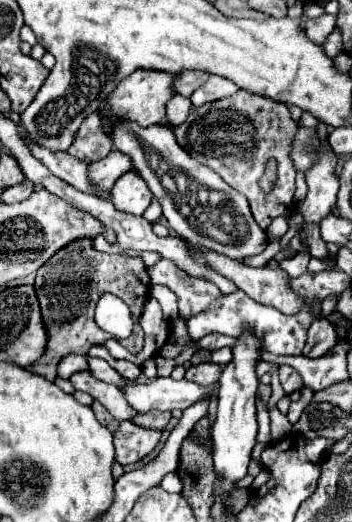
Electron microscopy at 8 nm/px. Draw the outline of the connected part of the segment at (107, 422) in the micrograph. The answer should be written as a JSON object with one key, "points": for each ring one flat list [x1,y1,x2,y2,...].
{"points":[[92,403,92,411,96,413,96,419,110,429,114,435,114,447,116,447,116,461,120,465,130,465,140,459,144,459,162,439,162,431,146,429,136,423,118,423,114,417,98,403]]}

